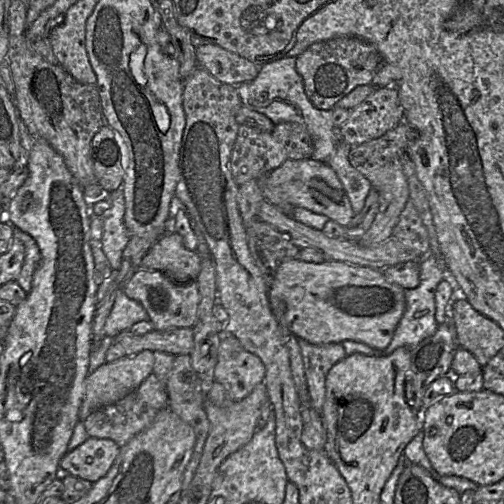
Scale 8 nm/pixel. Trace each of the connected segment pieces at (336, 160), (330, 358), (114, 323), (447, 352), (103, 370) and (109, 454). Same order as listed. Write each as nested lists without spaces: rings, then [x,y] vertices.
[[[284,57],[266,63],[260,67],[256,78],[236,87],[242,105],[264,114],[274,124],[297,122],[305,126],[314,146],[310,158],[327,164],[335,171],[349,198],[354,215],[359,213],[372,188],[371,184],[350,164],[348,152],[351,146],[340,139],[339,129],[333,124],[332,110],[318,109],[308,99],[303,80],[296,70],[296,57]]]
[[[298,339],[304,363],[311,406],[321,413],[326,395],[326,377],[330,369],[346,357],[341,343],[314,345]]]
[[[120,289],[104,325],[105,336],[114,338],[122,331],[128,331],[135,323],[149,320],[145,308]]]
[[[451,321],[438,325],[436,332],[422,340],[411,349],[410,368],[405,379],[405,398],[409,407],[419,415],[423,413],[422,400],[428,386],[437,378],[451,375],[451,364],[455,350],[458,348],[455,328]]]
[[[143,350],[132,356],[122,357],[114,362],[104,363],[94,372],[89,373],[84,383],[84,397],[79,409],[79,420],[84,421],[93,411],[114,404],[134,391],[153,373],[154,354]]]
[[[88,437],[62,457],[59,467],[71,476],[95,483],[107,474],[119,451],[113,440]]]

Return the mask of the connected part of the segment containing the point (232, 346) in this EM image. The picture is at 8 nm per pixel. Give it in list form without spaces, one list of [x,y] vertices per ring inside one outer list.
[[[222,334],[214,380],[222,384],[234,401],[244,399],[265,378],[265,366],[232,334]]]

